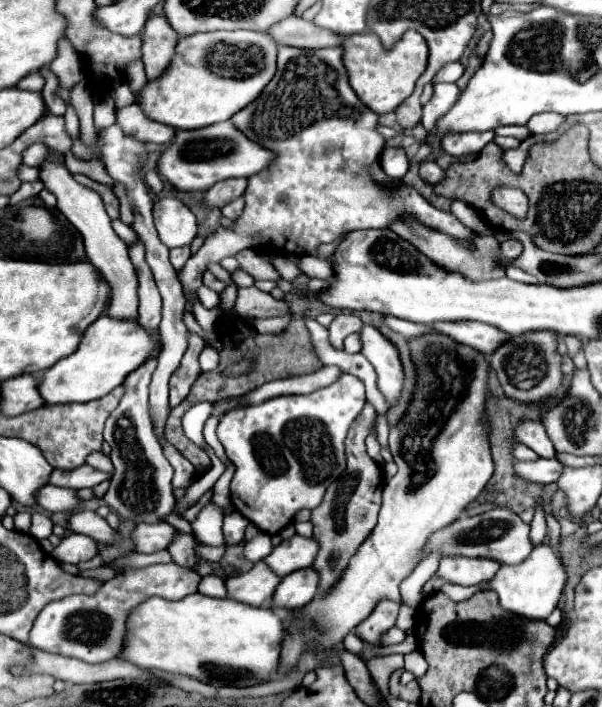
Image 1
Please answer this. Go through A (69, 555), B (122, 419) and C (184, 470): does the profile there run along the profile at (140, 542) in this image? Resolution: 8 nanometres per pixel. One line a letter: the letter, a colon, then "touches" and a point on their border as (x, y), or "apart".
A: apart
B: touches (149, 523)
C: apart

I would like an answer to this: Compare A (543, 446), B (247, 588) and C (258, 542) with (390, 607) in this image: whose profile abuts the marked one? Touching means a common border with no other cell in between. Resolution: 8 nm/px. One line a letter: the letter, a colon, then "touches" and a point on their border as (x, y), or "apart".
A: apart
B: apart
C: apart

